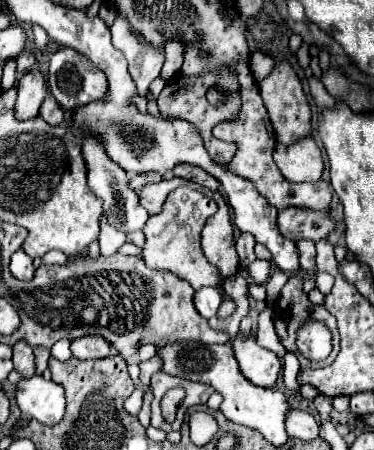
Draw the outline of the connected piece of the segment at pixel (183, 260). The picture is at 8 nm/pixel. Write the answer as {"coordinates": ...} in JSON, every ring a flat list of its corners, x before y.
{"coordinates":[[187,186,177,188,169,194,169,198,163,204,161,214,151,216,143,228,145,232,145,248,141,250,141,256,145,264,153,270,173,272,177,278,187,280,193,290,201,290,203,286,213,286,223,290,223,276,219,274,219,268,211,266,201,250,199,234,205,226,205,222,217,212,217,204,213,198,191,190]]}

